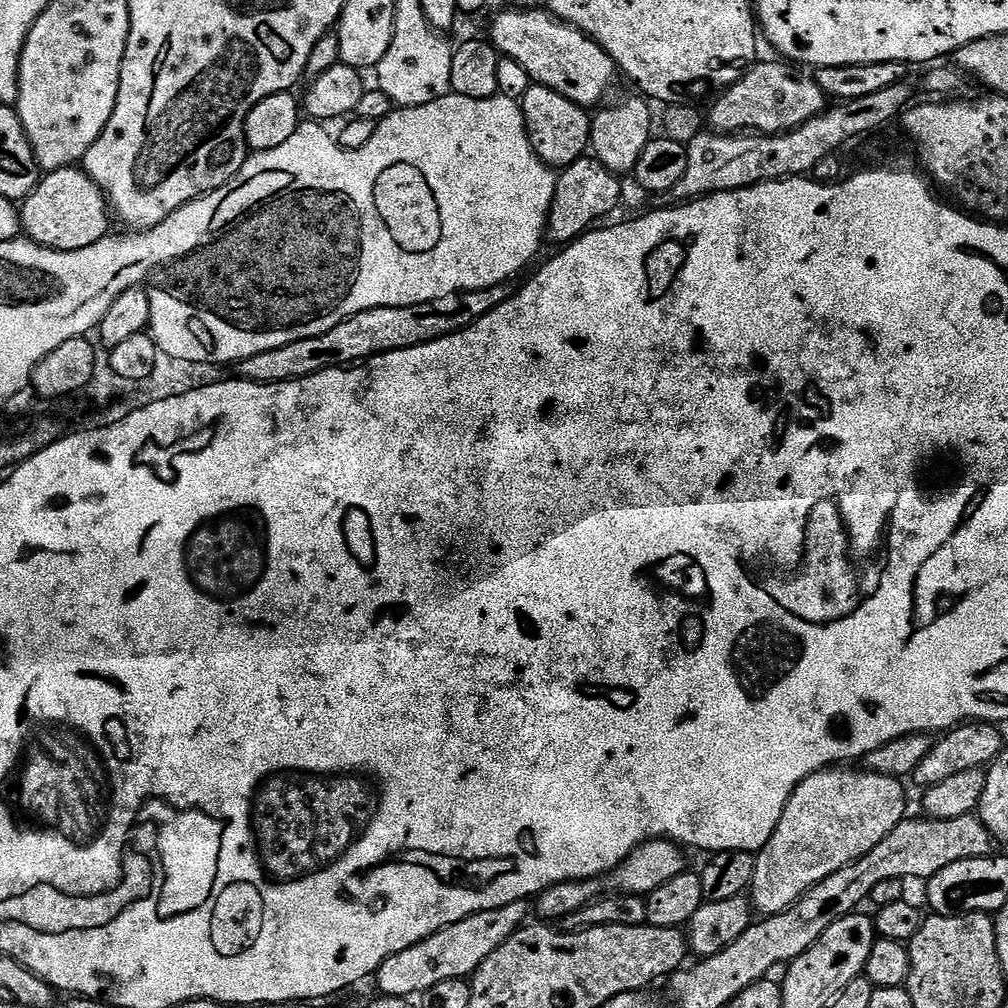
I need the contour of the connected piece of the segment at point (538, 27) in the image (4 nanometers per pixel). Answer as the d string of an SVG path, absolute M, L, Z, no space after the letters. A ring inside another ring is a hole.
M547 10L498 13L492 20L490 43L501 57L518 62L535 83L562 94L562 98L570 98L570 102L585 110L595 109L601 103L599 100L604 91L618 76L612 55L601 44L591 40L580 29L557 20Z

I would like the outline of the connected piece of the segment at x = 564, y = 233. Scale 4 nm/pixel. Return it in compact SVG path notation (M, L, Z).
M585 154L575 160L568 168L559 173L556 182L556 197L548 215L546 236L549 241L557 240L557 245L564 246L584 235L603 216L608 216L620 204L621 177L611 172L602 162Z

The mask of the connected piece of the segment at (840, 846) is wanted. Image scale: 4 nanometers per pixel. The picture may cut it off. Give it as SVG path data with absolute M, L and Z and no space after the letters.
M833 766L822 772L807 776L786 802L786 810L774 830L770 834L770 842L755 853L756 865L754 878L750 889L750 903L761 917L773 916L785 912L794 906L818 882L830 878L842 866L853 864L858 858L870 854L890 830L894 830L906 819L904 812L908 808L908 800L904 797L904 788L899 779L894 776L883 776L880 772L859 770L855 772L852 766Z

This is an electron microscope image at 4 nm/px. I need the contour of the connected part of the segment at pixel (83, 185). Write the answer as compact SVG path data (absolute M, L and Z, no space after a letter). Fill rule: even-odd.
M80 166L63 168L62 170L54 170L47 173L37 183L34 191L24 197L20 208L20 223L23 235L36 244L41 244L47 248L57 248L60 252L82 250L86 246L94 246L94 242L103 240L110 232L108 216L110 220L110 205L104 199L104 192Z

